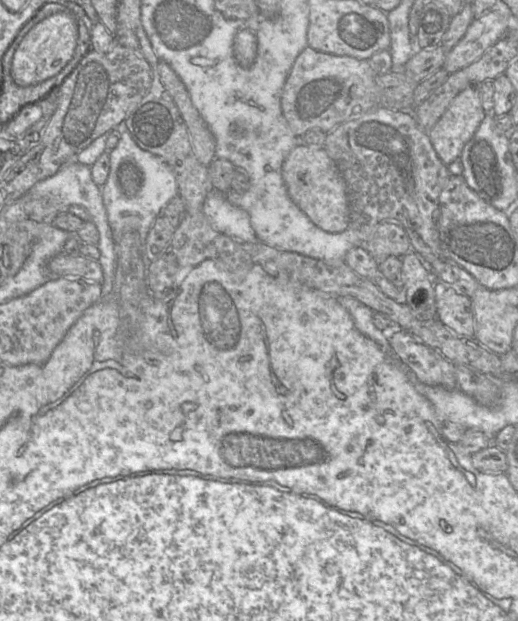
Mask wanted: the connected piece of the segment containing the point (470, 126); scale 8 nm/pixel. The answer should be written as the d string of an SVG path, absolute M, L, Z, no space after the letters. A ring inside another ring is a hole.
M471 85L457 94L429 132L438 157L445 165L460 158L465 144L484 119L479 85Z

